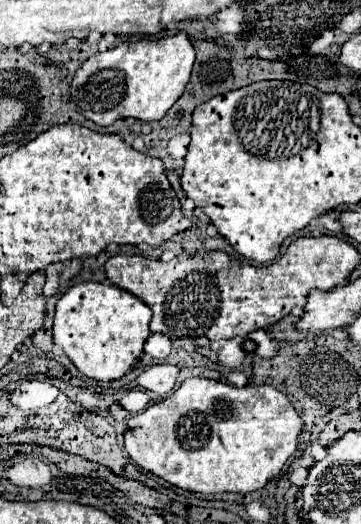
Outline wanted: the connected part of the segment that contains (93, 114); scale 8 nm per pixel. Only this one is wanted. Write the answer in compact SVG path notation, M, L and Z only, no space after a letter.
M178 33L164 39L140 39L136 43L120 43L118 47L108 49L104 53L96 53L82 63L82 67L76 71L70 83L70 95L74 97L80 113L86 119L94 121L96 125L112 125L114 121L126 117L134 117L140 121L162 119L166 111L182 95L190 79L192 63L194 63L194 47L186 33Z

